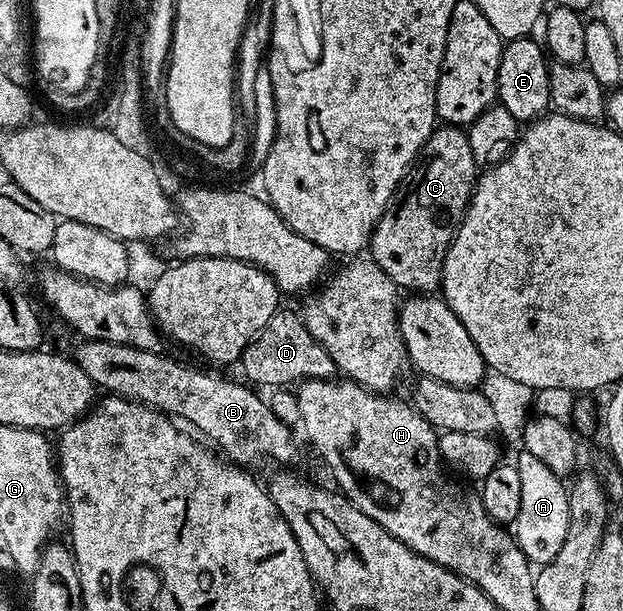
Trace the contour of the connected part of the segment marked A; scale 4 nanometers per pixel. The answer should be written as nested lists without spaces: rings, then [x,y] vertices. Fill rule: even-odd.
[[[523,449],[518,453],[513,464],[519,472],[522,484],[522,502],[519,515],[513,522],[513,535],[530,564],[540,567],[555,559],[555,555],[563,547],[564,536],[567,535],[567,526],[570,523],[568,486],[531,452]]]

